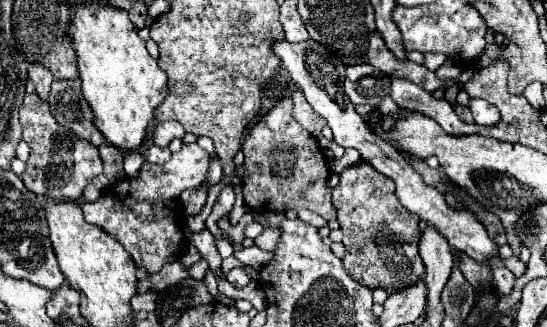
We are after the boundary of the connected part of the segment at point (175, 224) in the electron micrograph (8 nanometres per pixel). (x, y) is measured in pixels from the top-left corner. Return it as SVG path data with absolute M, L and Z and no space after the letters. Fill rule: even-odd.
M186 144L182 146L180 152L172 154L172 158L166 164L158 166L158 164L146 162L140 170L140 178L136 180L126 178L124 182L106 190L96 202L84 202L82 206L84 218L86 222L96 224L108 234L112 234L132 254L138 266L144 266L146 270L160 270L164 264L176 260L178 252L184 250L184 228L182 228L182 220L178 212L178 194L182 194L188 188L200 188L202 184L206 184L208 168L210 168L208 152L202 150L198 144Z

